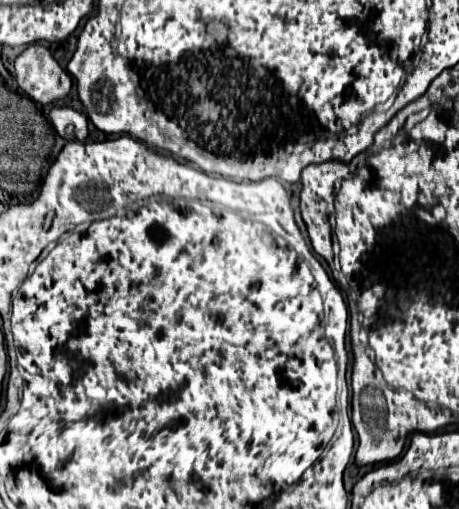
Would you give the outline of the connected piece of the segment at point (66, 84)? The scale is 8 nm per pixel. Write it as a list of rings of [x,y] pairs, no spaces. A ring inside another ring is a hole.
[[[40,44],[28,46],[16,60],[16,82],[38,104],[52,104],[68,96],[72,88],[72,78],[60,68],[52,58],[48,48]]]

